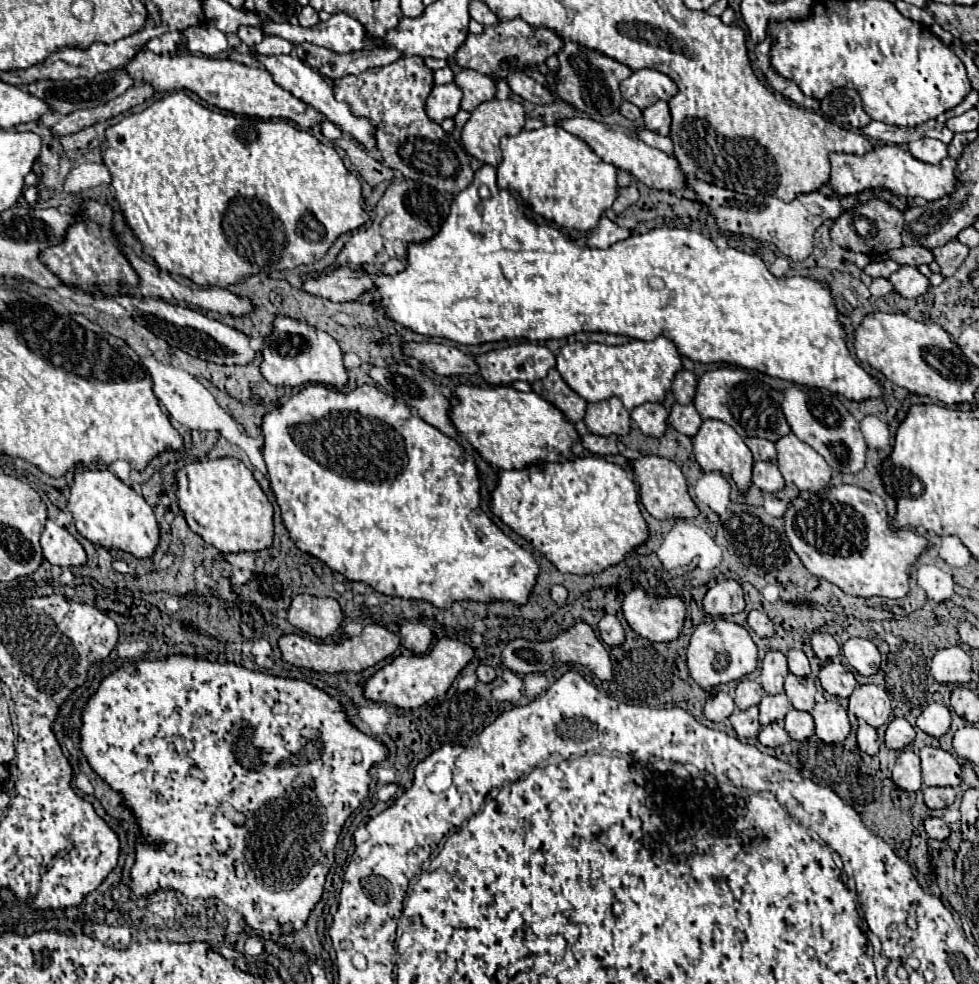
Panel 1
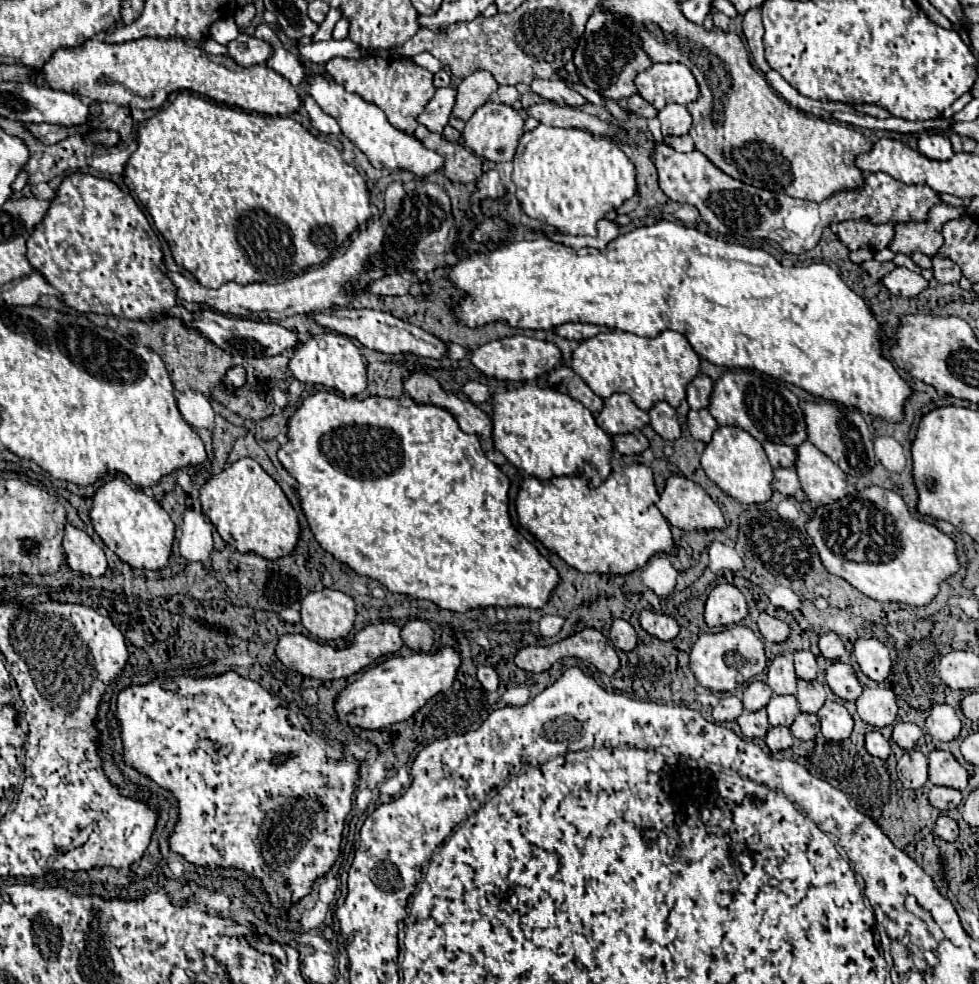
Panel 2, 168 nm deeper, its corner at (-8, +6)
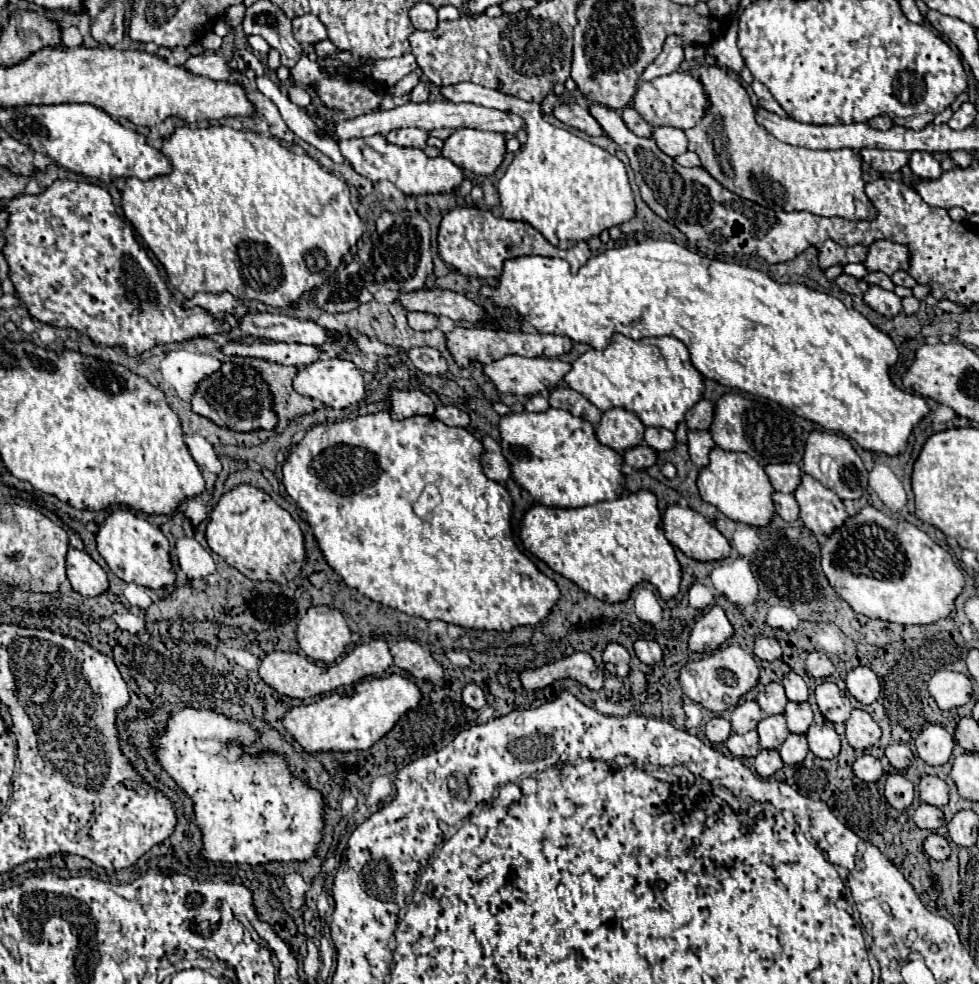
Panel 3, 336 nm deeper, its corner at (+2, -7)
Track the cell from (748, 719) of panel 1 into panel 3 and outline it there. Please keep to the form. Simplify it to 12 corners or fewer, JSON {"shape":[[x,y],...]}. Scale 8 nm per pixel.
{"shape":[[758,732],[730,734],[728,750],[738,758],[756,756]]}

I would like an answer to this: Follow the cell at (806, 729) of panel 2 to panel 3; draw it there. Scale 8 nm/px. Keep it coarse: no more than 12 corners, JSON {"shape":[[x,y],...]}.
{"shape":[[790,734],[778,748],[786,764],[806,758],[808,742],[804,734]]}

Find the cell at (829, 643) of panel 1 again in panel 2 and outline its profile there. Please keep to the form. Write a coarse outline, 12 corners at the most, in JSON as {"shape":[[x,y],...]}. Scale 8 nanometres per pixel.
{"shape":[[836,633],[820,637],[820,651],[826,659],[846,657],[844,643]]}

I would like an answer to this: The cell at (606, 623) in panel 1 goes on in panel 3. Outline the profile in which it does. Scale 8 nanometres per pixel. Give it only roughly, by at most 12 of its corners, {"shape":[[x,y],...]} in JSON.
{"shape":[[610,642],[604,648],[606,670],[626,676],[630,654],[624,646]]}

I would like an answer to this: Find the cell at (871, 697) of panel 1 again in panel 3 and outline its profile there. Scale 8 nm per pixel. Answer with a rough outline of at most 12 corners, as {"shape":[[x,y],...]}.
{"shape":[[852,710],[846,740],[866,750],[882,736],[878,722],[866,710]]}

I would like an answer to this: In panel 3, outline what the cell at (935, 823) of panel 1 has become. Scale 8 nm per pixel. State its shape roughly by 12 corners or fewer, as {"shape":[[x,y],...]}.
{"shape":[[932,832],[924,840],[924,850],[934,860],[950,856],[944,836]]}

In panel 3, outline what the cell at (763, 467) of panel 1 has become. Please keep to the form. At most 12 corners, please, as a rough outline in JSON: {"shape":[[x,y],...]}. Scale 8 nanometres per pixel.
{"shape":[[774,492],[776,514],[786,522],[798,518],[794,496]]}

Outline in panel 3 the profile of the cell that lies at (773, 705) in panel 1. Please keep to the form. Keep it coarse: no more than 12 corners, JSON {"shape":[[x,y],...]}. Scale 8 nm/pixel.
{"shape":[[784,714],[758,722],[762,748],[778,748],[790,734]]}

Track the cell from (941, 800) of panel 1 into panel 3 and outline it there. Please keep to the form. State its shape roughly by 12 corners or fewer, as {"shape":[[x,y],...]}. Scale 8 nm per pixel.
{"shape":[[922,802],[914,812],[918,828],[938,830],[944,812]]}

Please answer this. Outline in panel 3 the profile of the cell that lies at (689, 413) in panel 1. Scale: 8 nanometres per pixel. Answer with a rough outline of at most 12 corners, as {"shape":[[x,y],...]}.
{"shape":[[688,430],[690,460],[698,468],[708,464],[714,448],[708,430]]}

